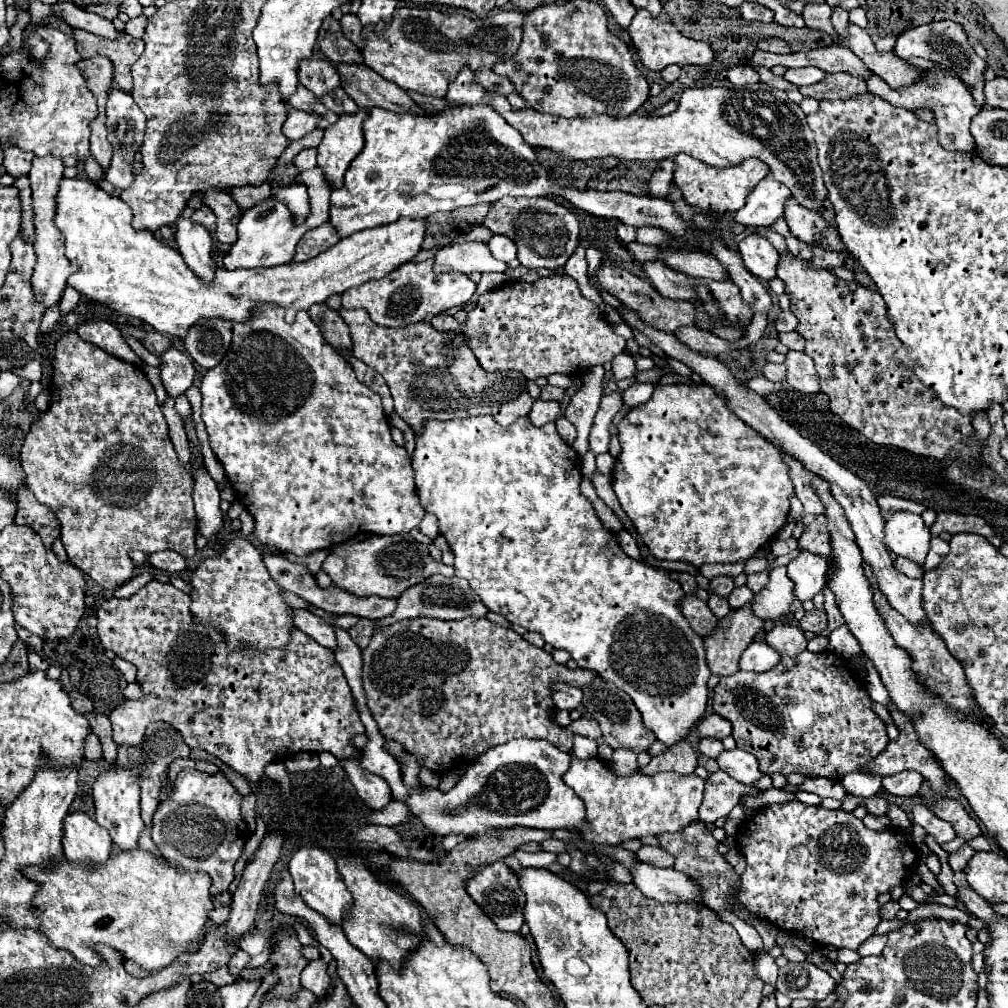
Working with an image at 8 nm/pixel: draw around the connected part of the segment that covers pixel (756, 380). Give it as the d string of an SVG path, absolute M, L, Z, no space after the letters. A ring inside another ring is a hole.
M762 375L743 381L742 384L749 390L762 396L784 389L783 383L771 382Z

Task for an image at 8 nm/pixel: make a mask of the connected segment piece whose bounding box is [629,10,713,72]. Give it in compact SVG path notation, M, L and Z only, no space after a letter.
M637 10L633 22L629 24L629 36L631 36L631 44L637 50L641 62L645 68L661 72L663 68L667 68L669 64L679 64L679 66L689 66L689 64L711 64L713 62L713 50L709 44L705 42L697 42L691 38L683 38L679 30L675 30L675 26L669 20L659 20L659 18L651 18L651 14L645 14L645 10Z

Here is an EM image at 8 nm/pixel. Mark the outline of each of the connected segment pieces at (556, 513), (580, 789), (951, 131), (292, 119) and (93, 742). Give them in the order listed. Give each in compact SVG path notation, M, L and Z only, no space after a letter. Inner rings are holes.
M471 416L463 420L449 420L449 422L439 422L439 420L429 420L423 428L423 434L417 436L415 452L413 452L413 470L415 470L415 484L417 484L417 494L421 506L435 514L439 520L439 532L445 536L447 544L451 546L455 554L455 574L459 578L469 580L473 590L481 596L485 606L491 612L503 614L511 624L519 624L531 632L539 632L547 644L551 644L557 650L567 650L571 658L579 664L583 670L593 670L605 682L613 682L617 688L625 690L631 700L635 702L637 710L641 712L645 728L649 728L659 742L665 746L673 746L679 740L683 740L689 730L703 718L705 708L707 708L707 678L709 678L709 668L705 662L705 648L703 648L703 638L695 634L689 628L689 622L681 618L681 612L677 610L677 598L681 598L683 590L677 582L673 582L665 570L657 570L651 566L645 566L633 558L629 558L619 542L617 536L609 530L603 528L601 520L597 518L593 506L587 502L587 498L581 496L579 492L579 482L581 482L581 458L571 450L569 444L565 444L555 428L553 422L537 428L531 422L525 422L525 426L513 430L511 428L501 428L493 418L489 416Z
M573 752L571 766L563 774L563 782L575 790L585 802L585 824L579 834L593 846L621 846L625 840L641 840L643 836L659 836L663 832L681 832L697 822L697 810L703 800L705 780L697 774L681 776L675 772L657 772L619 776L601 758L581 760Z
M933 66L931 70L925 70L925 78L921 78L921 82L915 82L913 86L909 86L909 90L893 90L889 88L885 82L881 82L875 74L873 78L867 78L867 86L873 94L881 96L883 100L887 100L893 106L905 106L905 108L931 108L935 114L933 124L937 126L939 138L945 142L947 150L961 150L961 152L971 152L975 148L975 140L969 134L969 122L971 118L979 112L973 104L973 96L967 90L967 86L963 86L963 82L955 76L949 76L947 72L937 70L937 66ZM947 136L951 136L953 140L949 142Z
M289 110L289 116L283 124L283 136L293 140L303 138L305 134L313 132L317 126L317 114L305 114L301 110Z
M87 734L83 752L85 752L87 760L101 760L101 744L99 744L99 738L95 734Z

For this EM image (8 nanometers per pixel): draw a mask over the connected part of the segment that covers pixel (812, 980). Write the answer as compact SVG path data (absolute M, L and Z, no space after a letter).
M789 962L779 968L777 990L791 1000L807 998L807 1000L825 1000L835 990L835 980L821 968L809 962Z

